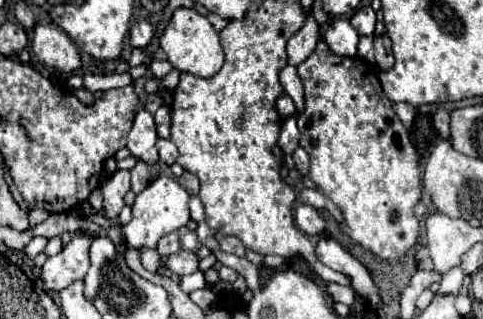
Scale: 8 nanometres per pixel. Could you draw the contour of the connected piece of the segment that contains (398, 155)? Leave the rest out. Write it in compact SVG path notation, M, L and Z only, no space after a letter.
M324 41L318 43L318 47L314 49L314 53L298 65L298 75L304 83L304 111L298 115L298 129L302 133L300 137L300 145L308 151L310 155L310 171L308 171L308 177L312 179L312 183L318 187L318 191L322 191L324 195L328 195L332 199L332 203L342 211L342 217L344 217L344 231L348 233L348 237L352 237L358 245L362 245L364 249L372 251L374 255L378 255L380 259L388 261L388 263L396 263L398 259L402 259L406 255L406 251L410 247L416 245L418 241L418 235L420 235L420 223L414 215L414 207L416 203L420 201L422 197L422 177L420 177L420 169L418 169L418 153L414 149L414 145L410 143L410 135L406 131L406 127L402 125L402 121L398 119L398 115L394 113L392 109L392 101L384 95L382 87L380 87L380 81L378 81L378 73L376 73L376 67L374 65L368 65L364 59L356 57L356 59L344 59L344 57L338 57L338 55L332 55L332 51L328 49L328 45Z

